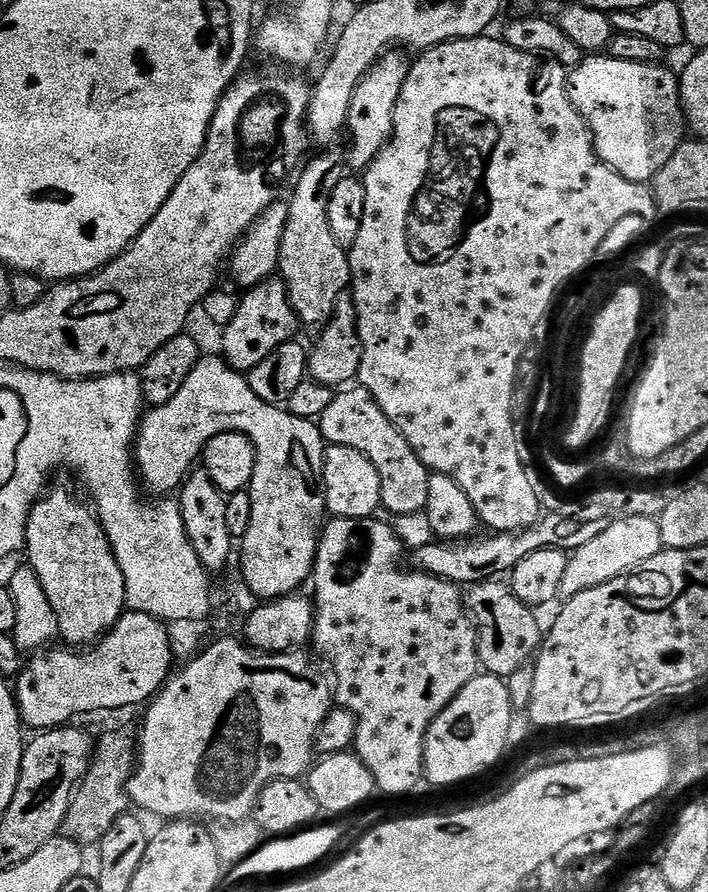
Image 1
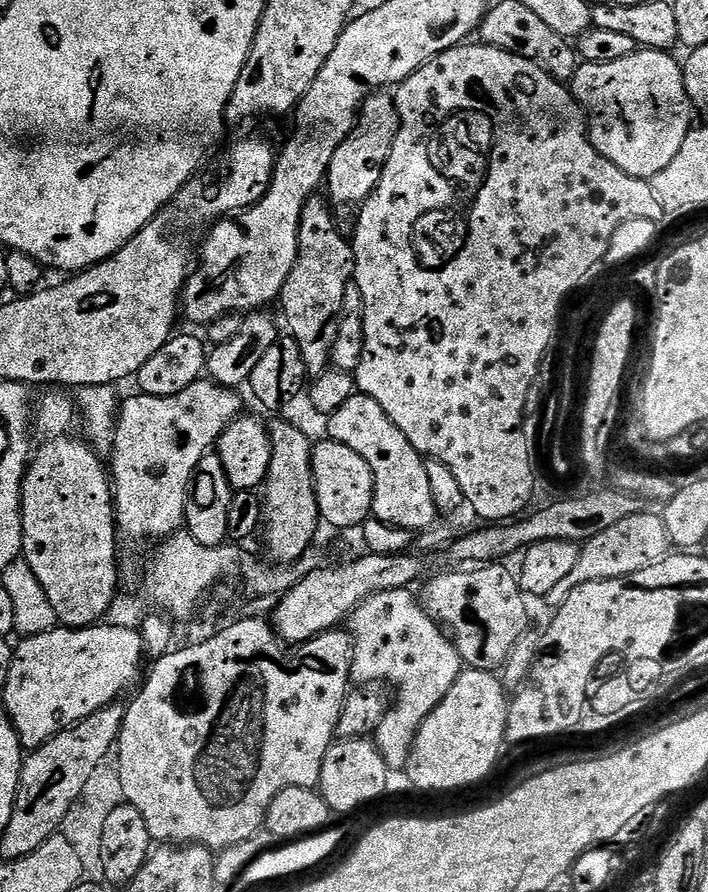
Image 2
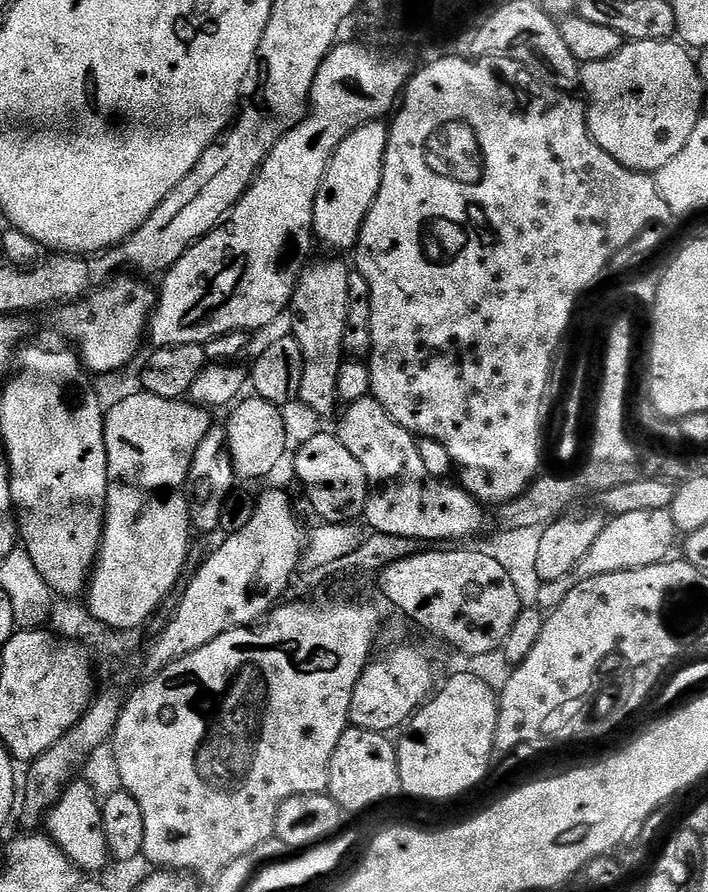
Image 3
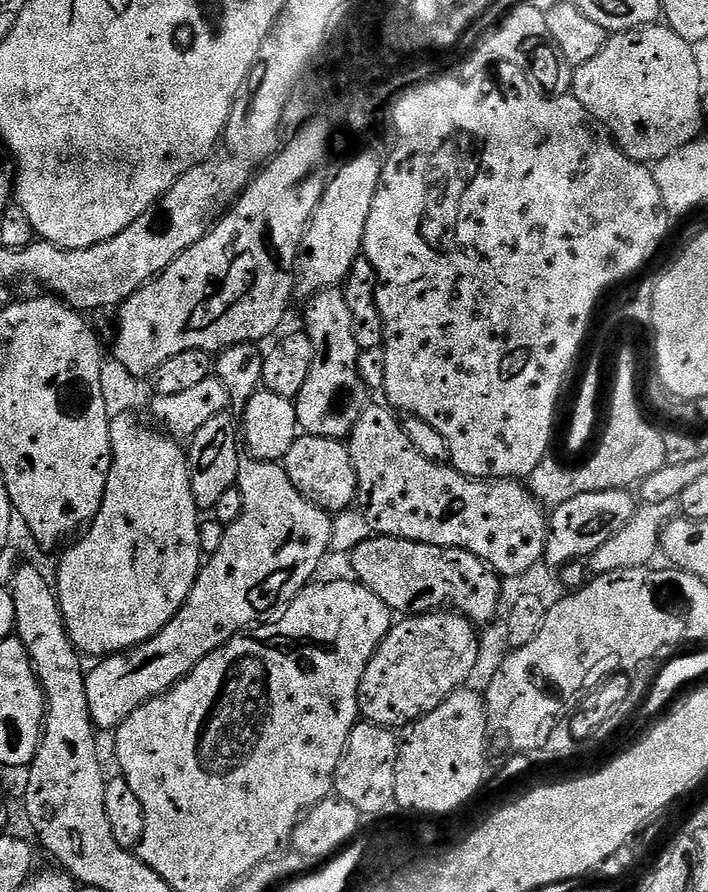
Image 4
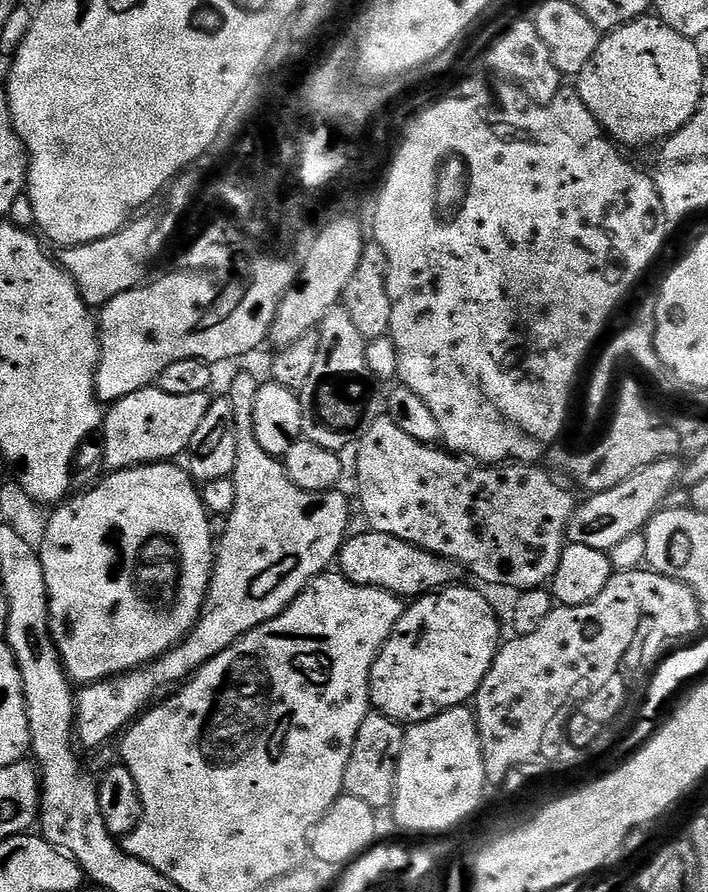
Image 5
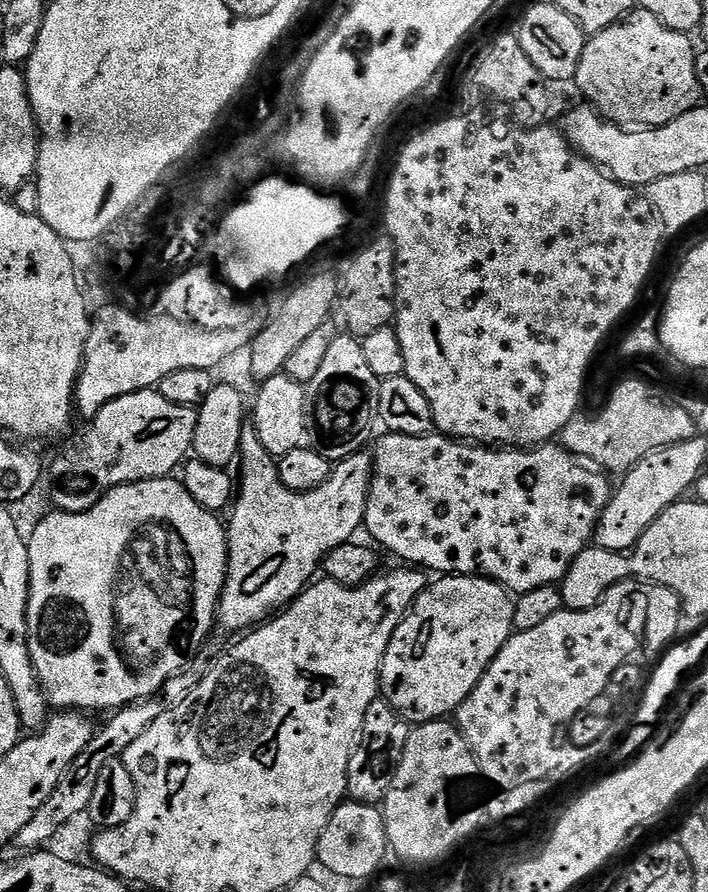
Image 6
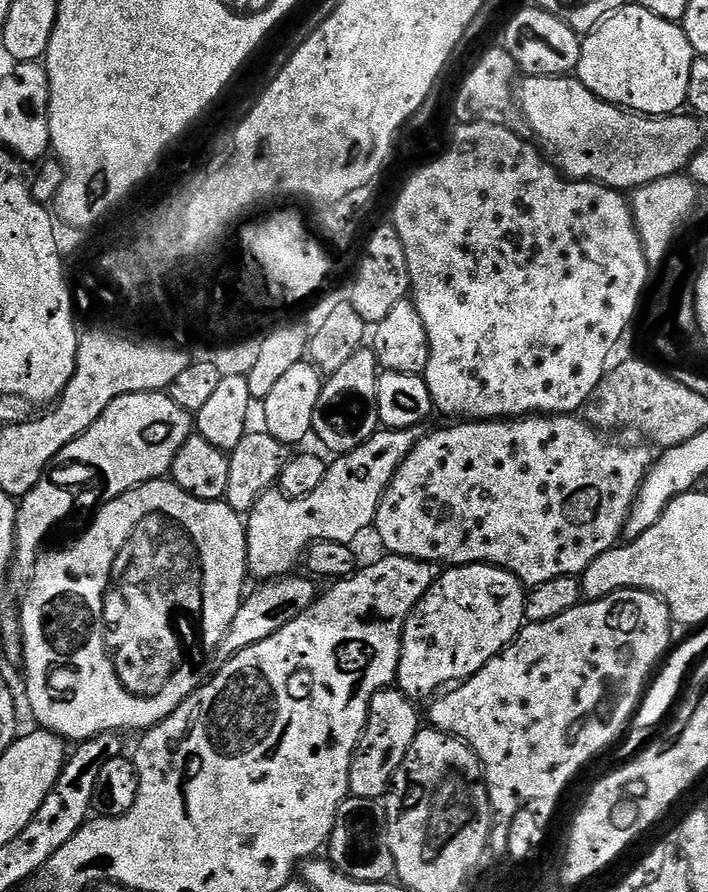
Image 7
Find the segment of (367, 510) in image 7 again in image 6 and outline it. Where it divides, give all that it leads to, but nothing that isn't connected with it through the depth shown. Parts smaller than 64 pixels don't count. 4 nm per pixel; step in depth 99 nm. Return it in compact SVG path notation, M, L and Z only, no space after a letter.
M245 434L244 437L241 438L239 459L241 461L244 460L244 473L238 476L238 491L235 493L234 503L230 508L232 517L226 520L226 531L228 534L228 573L224 579L224 589L220 595L220 606L216 609L216 619L221 629L224 627L228 632L236 632L239 628L248 630L253 626L259 625L261 622L267 621L273 613L291 604L309 584L313 583L314 577L317 575L315 572L318 572L325 558L338 546L349 543L349 541L355 537L352 535L354 535L356 531L361 531L364 522L366 502L368 501L368 491L372 485L372 462L374 459L373 453L367 451L368 450L361 450L353 456L347 456L346 459L339 461L339 463L333 467L331 478L322 486L318 486L309 492L295 492L287 488L286 485L280 481L280 469L277 461L264 449L259 438L257 438L255 434Z

